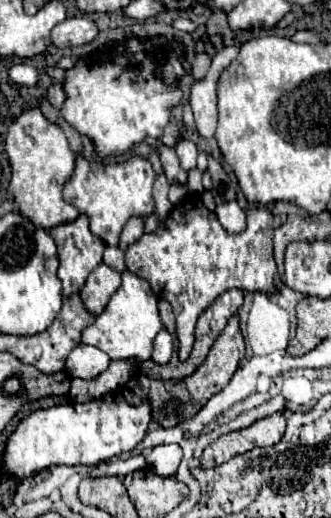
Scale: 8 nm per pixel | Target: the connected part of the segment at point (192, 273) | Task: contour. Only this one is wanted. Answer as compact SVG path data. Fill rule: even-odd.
M190 194L184 200L180 200L174 210L168 216L168 222L158 226L156 232L144 234L138 242L126 248L126 266L136 276L142 276L148 280L152 292L158 298L164 298L172 304L174 316L176 316L176 336L178 336L178 358L184 362L192 350L194 344L194 326L198 316L226 290L238 288L242 292L274 292L274 274L276 274L276 262L272 256L272 234L274 234L274 216L270 210L252 206L246 210L248 216L248 228L242 234L228 234L214 212L206 210L202 206L200 196Z

